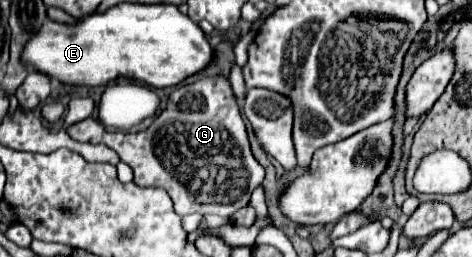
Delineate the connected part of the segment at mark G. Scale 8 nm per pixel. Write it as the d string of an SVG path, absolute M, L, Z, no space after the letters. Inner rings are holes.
M223 76L203 78L191 86L177 88L169 96L165 112L157 116L145 132L111 134L93 118L69 126L67 132L79 142L105 144L115 150L119 158L133 168L133 182L137 186L167 190L179 216L197 212L231 218L239 208L249 204L251 192L265 178L265 168L251 152L247 128L231 84Z

